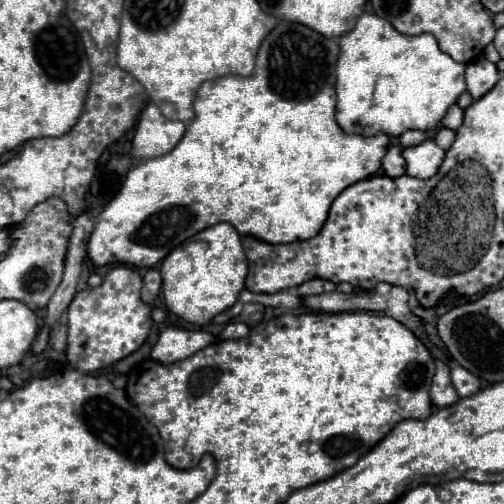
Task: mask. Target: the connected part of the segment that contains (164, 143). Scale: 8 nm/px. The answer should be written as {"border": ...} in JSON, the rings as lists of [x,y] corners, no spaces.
{"border":[[[149,103],[141,111],[139,121],[135,125],[133,157],[147,159],[165,155],[169,153],[169,149],[173,149],[173,145],[177,145],[183,133],[185,133],[185,123],[163,117],[159,107]]]}

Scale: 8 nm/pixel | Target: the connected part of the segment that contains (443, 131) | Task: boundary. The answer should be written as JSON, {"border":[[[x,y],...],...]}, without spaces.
{"border":[[[439,127],[433,141],[437,141],[437,145],[441,145],[441,149],[449,149],[451,143],[455,141],[455,131],[451,131],[447,127]]]}

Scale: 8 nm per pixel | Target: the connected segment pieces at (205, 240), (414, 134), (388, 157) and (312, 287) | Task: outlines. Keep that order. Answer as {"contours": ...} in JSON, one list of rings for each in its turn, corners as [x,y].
{"contours":[[[[217,223],[209,229],[203,229],[163,259],[161,277],[167,309],[189,323],[201,327],[209,325],[215,315],[233,307],[241,289],[245,287],[247,259],[239,233],[229,223]]],[[[405,131],[399,137],[399,145],[401,147],[413,147],[413,145],[419,145],[421,141],[425,141],[425,139],[427,139],[425,131]]],[[[391,145],[383,157],[383,169],[389,177],[401,177],[405,175],[405,159],[401,157],[401,147]]],[[[311,279],[311,281],[305,281],[303,285],[299,285],[295,289],[295,293],[301,295],[301,297],[319,295],[319,293],[327,293],[327,291],[335,291],[335,283],[325,281],[325,279]]]]}

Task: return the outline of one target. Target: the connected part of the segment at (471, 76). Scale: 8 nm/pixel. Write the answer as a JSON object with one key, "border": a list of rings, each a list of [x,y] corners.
{"border":[[[479,57],[477,61],[471,61],[465,71],[465,83],[467,91],[471,93],[473,99],[483,97],[495,83],[499,81],[497,67],[489,63],[485,57]]]}

